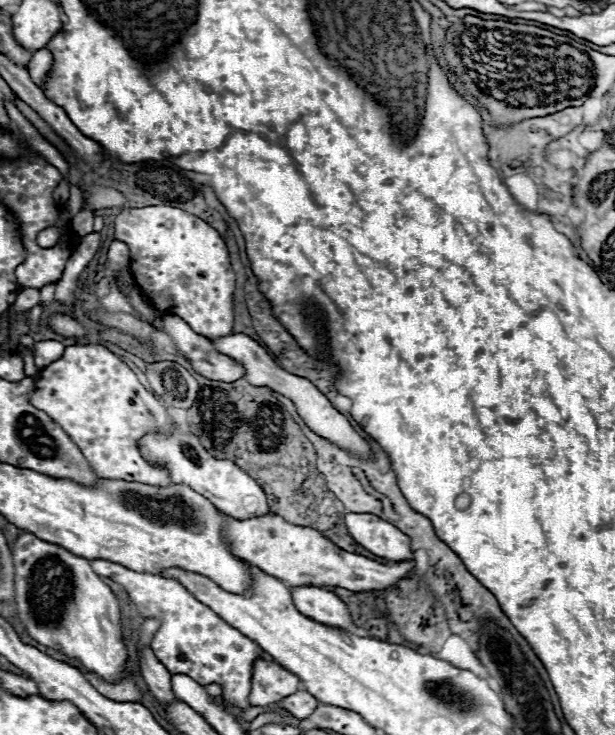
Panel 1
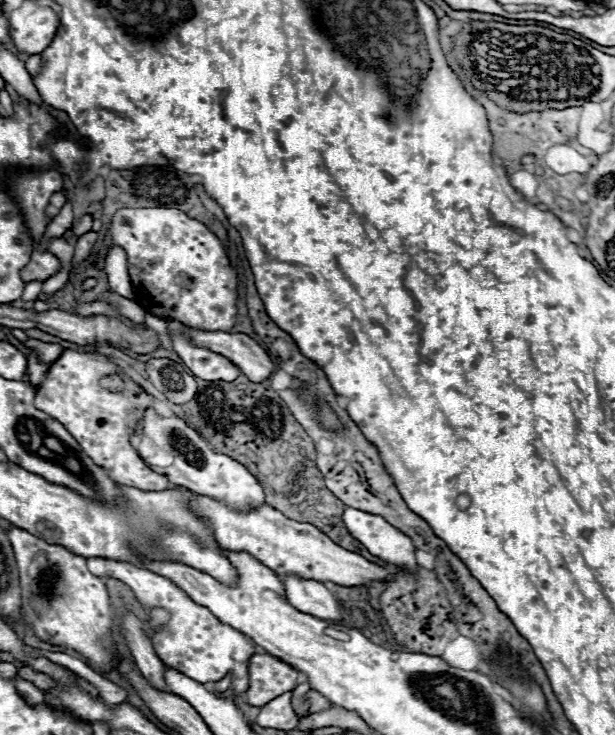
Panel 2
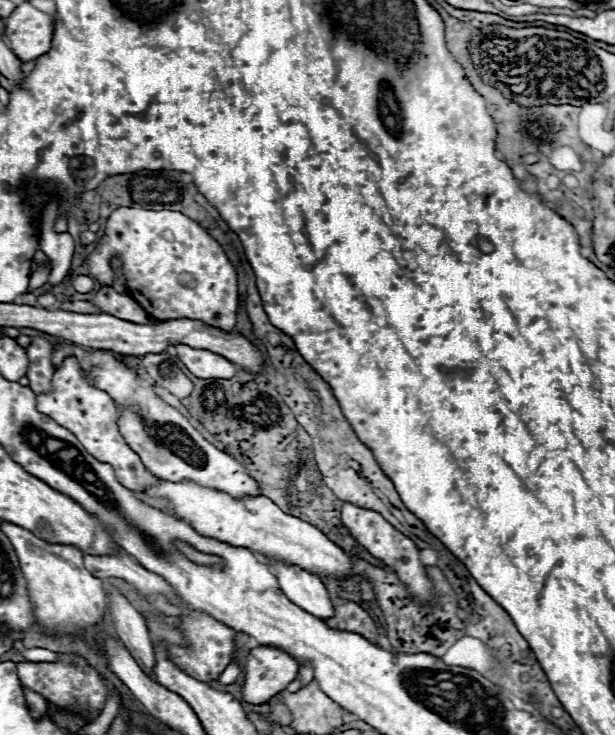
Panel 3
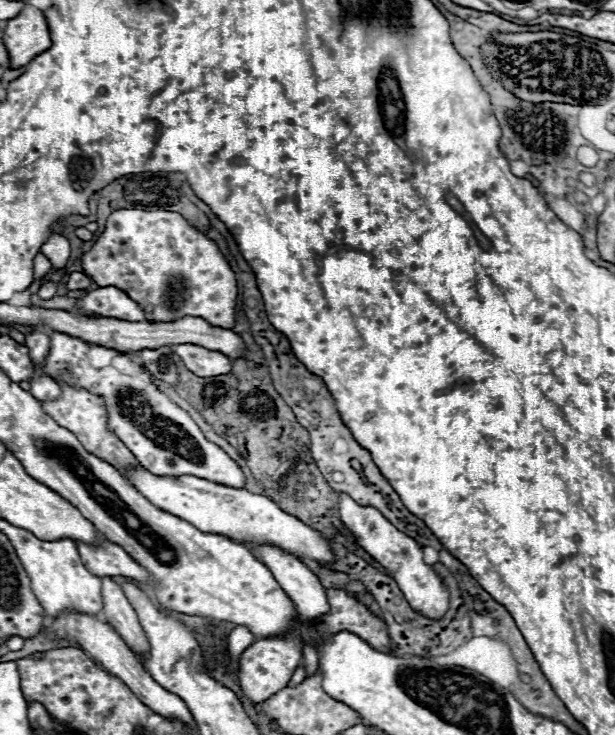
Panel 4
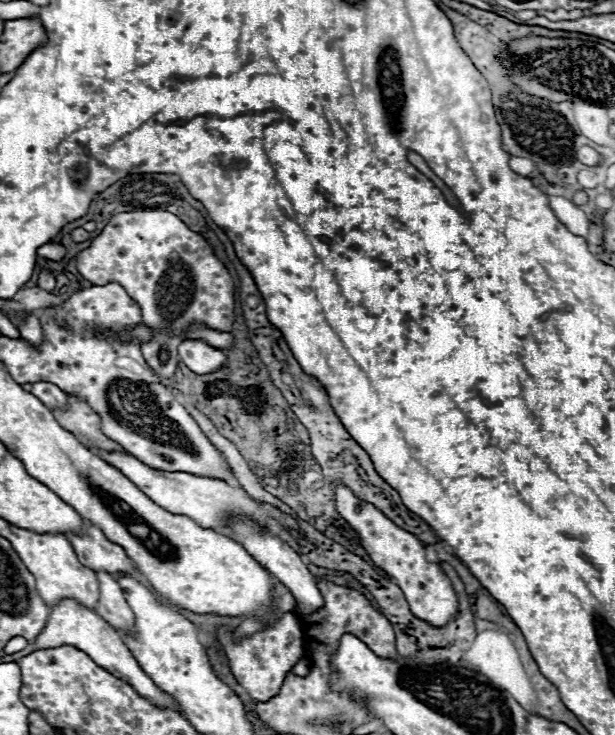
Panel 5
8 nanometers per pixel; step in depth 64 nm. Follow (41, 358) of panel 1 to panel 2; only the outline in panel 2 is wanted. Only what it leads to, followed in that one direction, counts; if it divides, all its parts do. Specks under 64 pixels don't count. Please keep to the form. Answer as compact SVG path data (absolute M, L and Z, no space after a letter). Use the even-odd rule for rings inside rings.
M26 340L24 346L32 348L38 352L38 360L42 360L44 364L52 364L54 360L58 360L58 356L64 352L64 348L60 344L52 344L52 342L42 342L42 340Z

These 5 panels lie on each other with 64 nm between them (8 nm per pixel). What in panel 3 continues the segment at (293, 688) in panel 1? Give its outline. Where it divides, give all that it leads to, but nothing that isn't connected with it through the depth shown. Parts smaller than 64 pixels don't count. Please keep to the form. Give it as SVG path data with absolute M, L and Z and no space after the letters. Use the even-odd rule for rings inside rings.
M258 646L250 650L244 660L244 688L242 696L248 704L264 704L298 676L298 662L270 646Z

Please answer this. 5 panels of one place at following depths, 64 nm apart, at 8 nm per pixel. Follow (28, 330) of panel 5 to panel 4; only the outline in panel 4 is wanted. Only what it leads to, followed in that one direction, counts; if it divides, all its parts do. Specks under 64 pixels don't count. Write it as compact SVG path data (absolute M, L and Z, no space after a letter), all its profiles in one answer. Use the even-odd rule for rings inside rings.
M34 328L34 332L26 334L26 346L30 350L30 358L34 360L34 364L42 368L50 350L50 336L44 330Z

